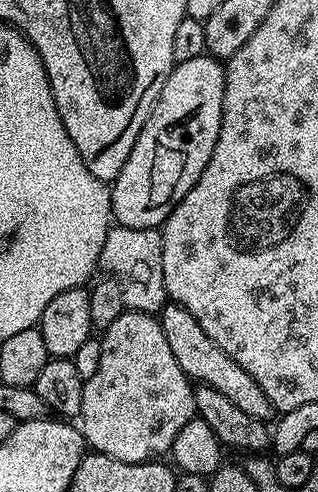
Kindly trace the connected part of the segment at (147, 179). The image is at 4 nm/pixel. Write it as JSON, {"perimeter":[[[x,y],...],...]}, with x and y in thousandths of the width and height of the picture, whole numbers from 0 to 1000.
{"perimeter":[[[651,110],[623,118],[597,118],[597,126],[572,126],[569,130],[544,128],[541,146],[522,159],[522,167],[509,175],[509,183],[497,191],[497,199],[484,207],[478,228],[465,236],[465,246],[447,256],[447,264],[434,272],[434,280],[421,289],[421,297],[409,305],[409,313],[396,321],[396,329],[384,337],[384,346],[365,358],[362,366],[346,374],[346,431],[358,441],[362,453],[384,463],[503,463],[528,439],[560,419],[560,411],[572,411],[572,402],[597,388],[623,370],[623,362],[635,354],[635,346],[648,346],[648,329],[660,329],[660,313],[673,313],[673,297],[686,289],[686,272],[698,256],[698,199],[704,197],[704,140],[708,132],[682,122],[673,114]]]}

